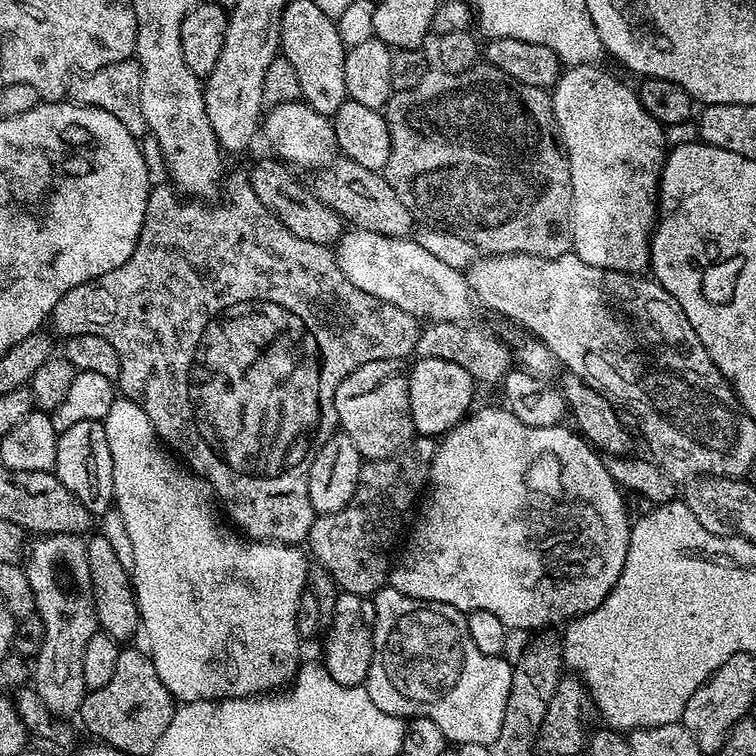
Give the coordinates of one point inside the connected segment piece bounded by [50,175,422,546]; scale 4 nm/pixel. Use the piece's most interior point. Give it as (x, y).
(221, 317)

